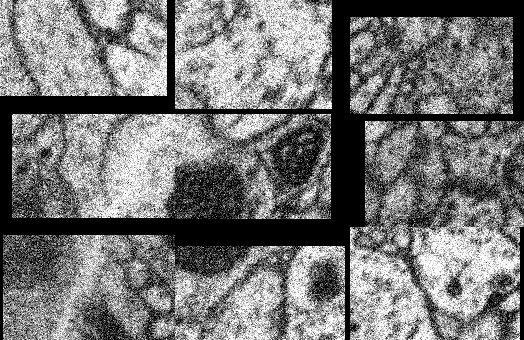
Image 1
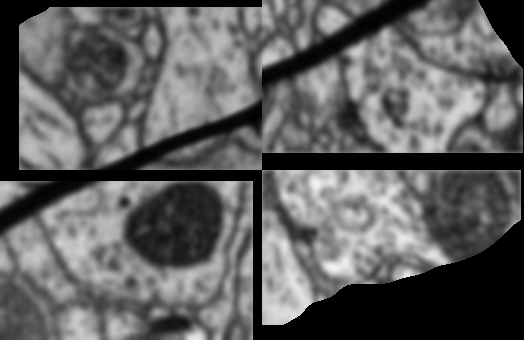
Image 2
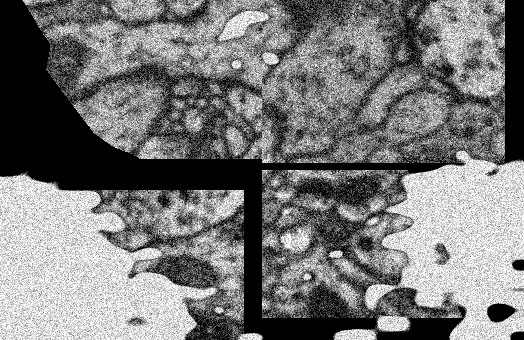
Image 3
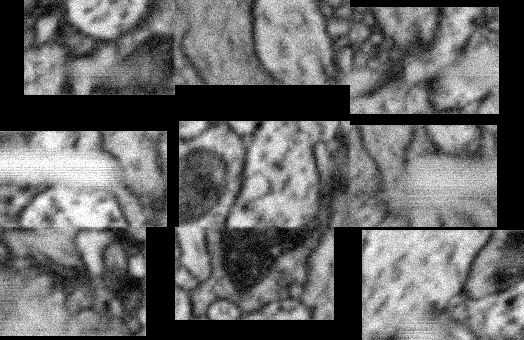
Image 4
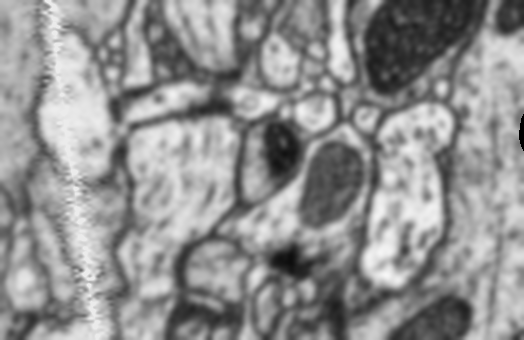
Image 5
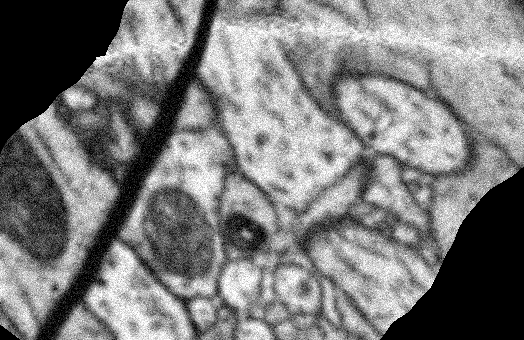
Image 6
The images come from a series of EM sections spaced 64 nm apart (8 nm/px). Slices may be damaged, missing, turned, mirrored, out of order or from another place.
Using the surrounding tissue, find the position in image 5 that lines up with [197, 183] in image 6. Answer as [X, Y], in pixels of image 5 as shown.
[281, 211]

